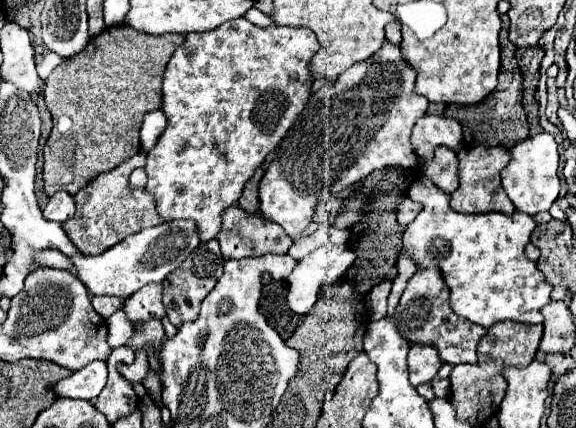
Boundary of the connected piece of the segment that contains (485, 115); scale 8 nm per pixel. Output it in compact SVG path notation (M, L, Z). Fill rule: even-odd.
M502 17L502 31L500 31L500 47L502 47L502 65L498 73L498 87L480 103L474 105L448 105L444 115L454 117L460 121L464 129L464 143L466 147L494 147L500 145L504 149L510 149L518 139L528 137L528 123L526 113L522 109L522 73L518 69L516 61L516 47L508 41L508 17Z

